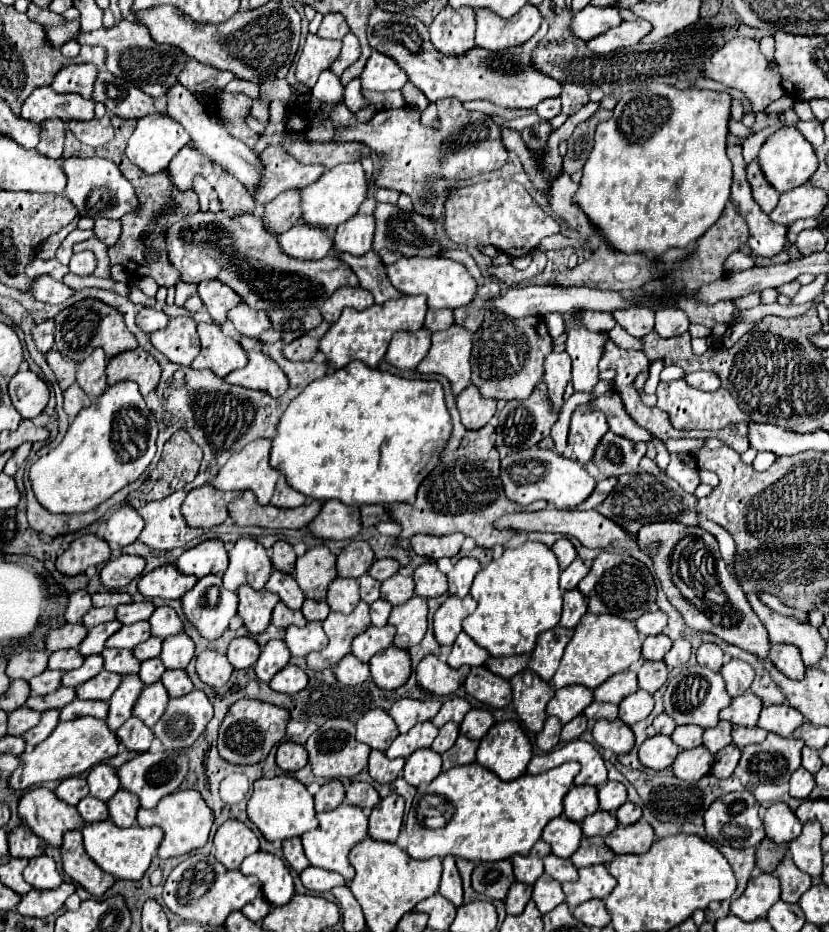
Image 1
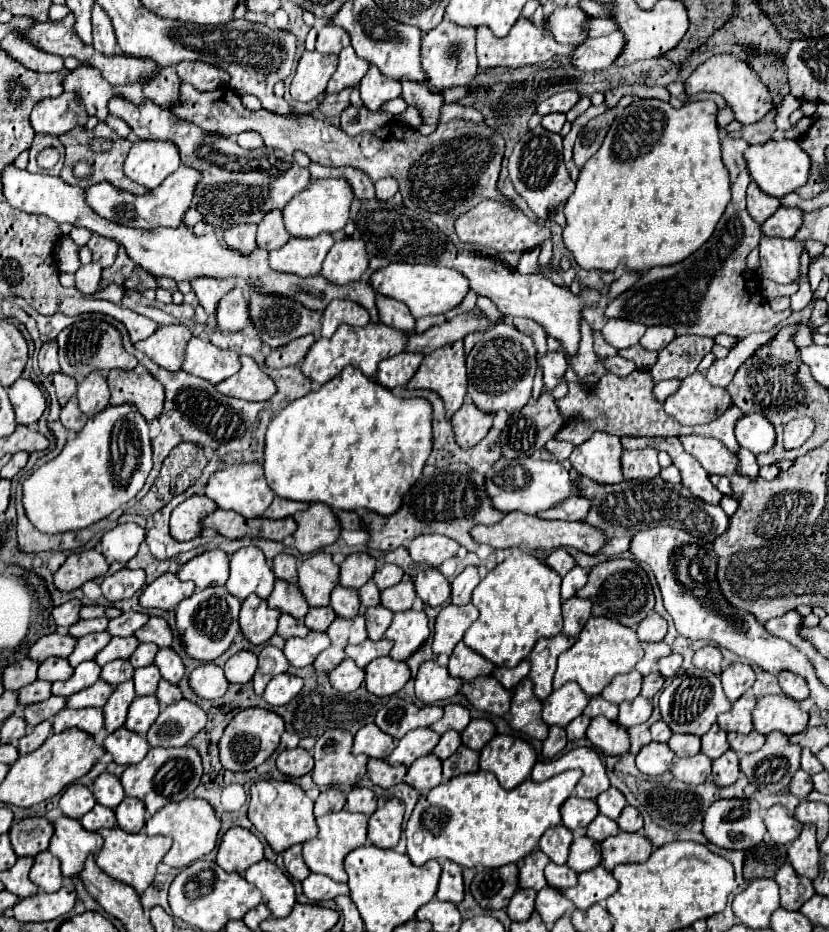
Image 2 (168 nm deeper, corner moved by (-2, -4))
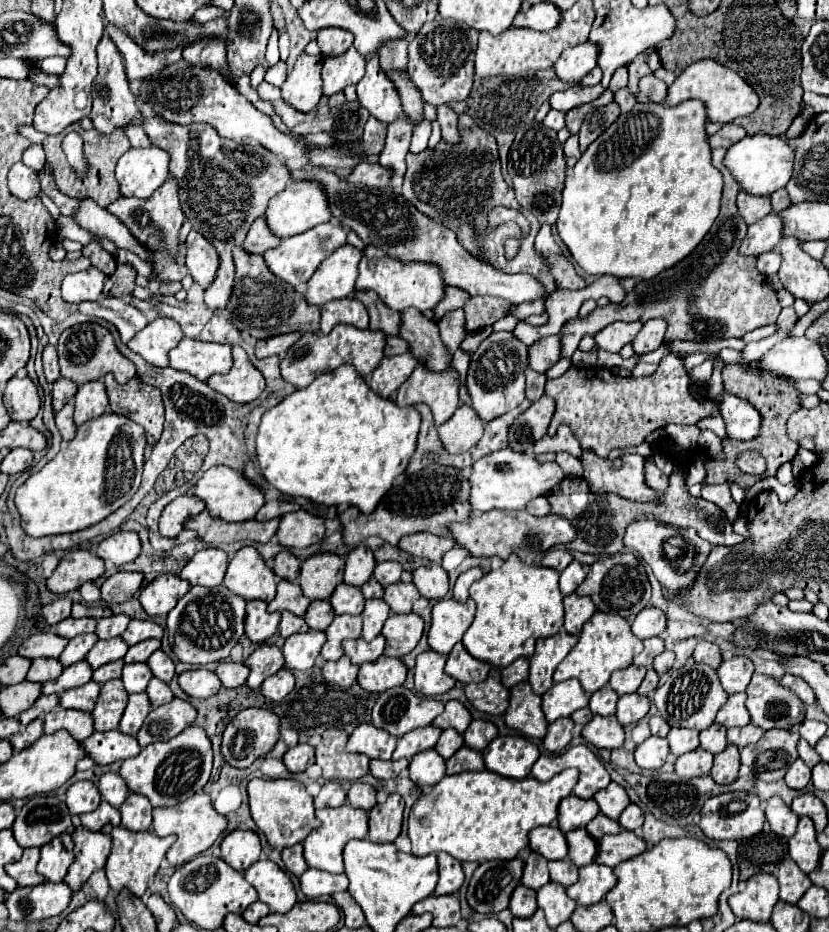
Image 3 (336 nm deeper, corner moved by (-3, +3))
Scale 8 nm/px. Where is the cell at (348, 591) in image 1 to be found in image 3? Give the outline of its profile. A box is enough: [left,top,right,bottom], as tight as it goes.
[330,583,364,615]

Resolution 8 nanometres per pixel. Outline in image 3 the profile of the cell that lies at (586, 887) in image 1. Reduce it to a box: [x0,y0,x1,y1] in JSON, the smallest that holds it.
[566,863,616,905]

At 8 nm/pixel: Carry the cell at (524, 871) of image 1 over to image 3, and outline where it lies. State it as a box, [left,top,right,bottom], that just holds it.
[522,853,550,889]

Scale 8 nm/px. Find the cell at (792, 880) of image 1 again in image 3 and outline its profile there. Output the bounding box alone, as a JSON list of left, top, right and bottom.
[778,859,812,903]

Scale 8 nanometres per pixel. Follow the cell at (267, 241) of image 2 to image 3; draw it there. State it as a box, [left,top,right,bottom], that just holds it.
[242,217,280,255]

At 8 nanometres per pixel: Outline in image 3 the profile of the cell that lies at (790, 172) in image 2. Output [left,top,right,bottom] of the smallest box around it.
[724,133,794,195]

